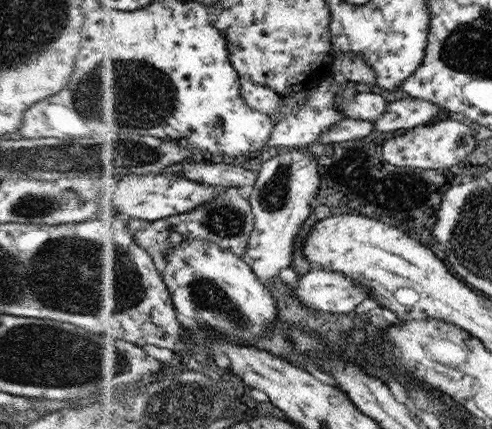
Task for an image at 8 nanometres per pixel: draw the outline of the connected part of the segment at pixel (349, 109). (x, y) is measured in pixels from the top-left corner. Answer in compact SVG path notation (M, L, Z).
M347 86L345 92L339 94L339 103L347 118L371 121L379 120L390 106L389 100L383 97L383 93L364 88L362 92L353 96L351 86Z

